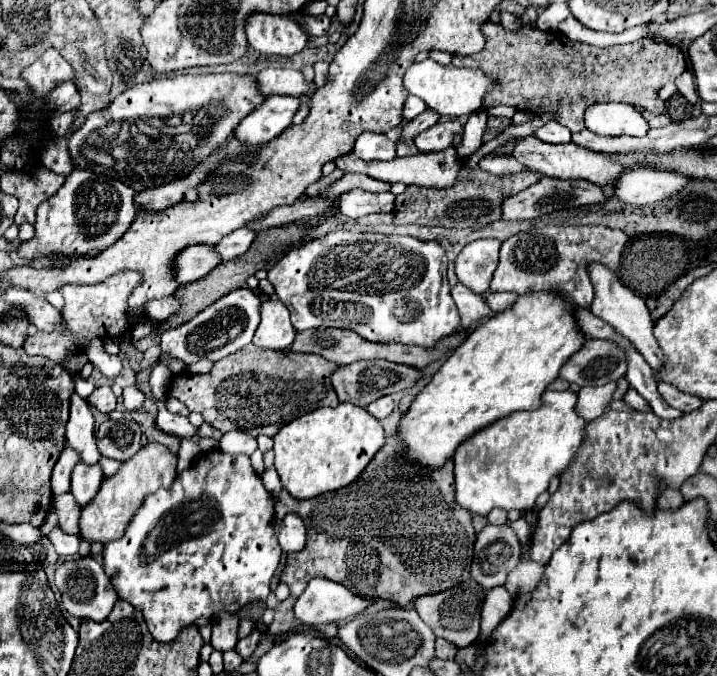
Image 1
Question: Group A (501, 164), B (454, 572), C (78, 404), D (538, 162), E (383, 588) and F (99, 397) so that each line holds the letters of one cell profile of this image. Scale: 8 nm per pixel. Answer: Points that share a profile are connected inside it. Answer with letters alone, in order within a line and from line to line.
A
B E
C
D
F

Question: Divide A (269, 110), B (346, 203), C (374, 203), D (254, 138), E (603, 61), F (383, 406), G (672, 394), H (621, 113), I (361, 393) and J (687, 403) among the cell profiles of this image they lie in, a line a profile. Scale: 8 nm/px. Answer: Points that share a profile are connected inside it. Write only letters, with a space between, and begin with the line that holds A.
A D
B C
E
F
G J
H
I

